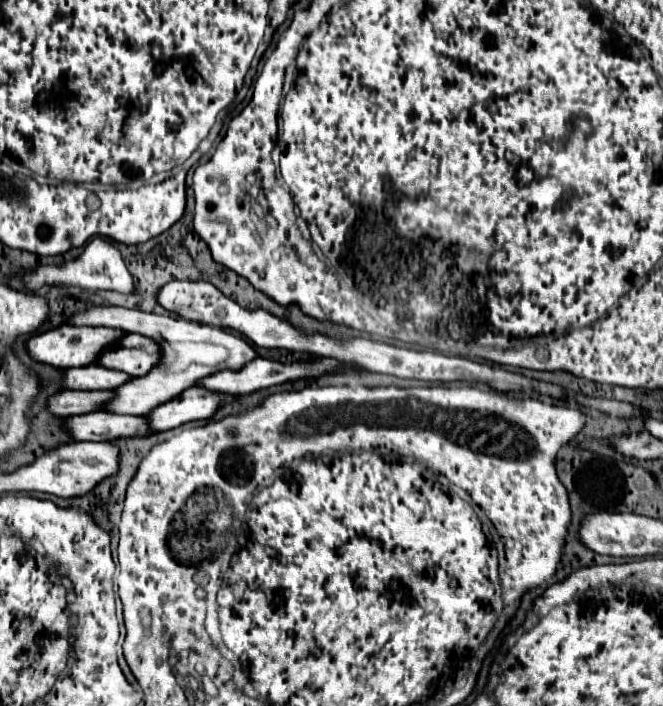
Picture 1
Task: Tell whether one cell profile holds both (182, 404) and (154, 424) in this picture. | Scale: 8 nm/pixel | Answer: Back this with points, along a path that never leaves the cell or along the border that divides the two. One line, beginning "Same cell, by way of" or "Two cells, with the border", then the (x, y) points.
Same cell, by way of (172, 420)

